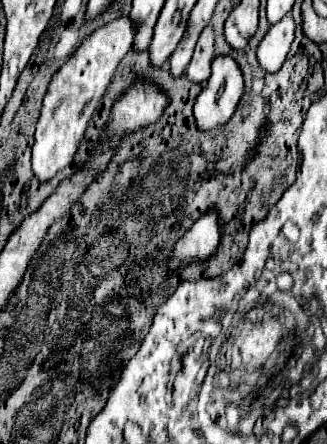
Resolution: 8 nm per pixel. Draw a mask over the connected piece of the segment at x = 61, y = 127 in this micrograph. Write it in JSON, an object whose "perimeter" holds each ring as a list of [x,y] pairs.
{"perimeter":[[[116,18],[100,28],[96,28],[78,48],[76,52],[56,70],[48,92],[44,96],[42,112],[36,124],[34,146],[32,146],[32,168],[40,182],[54,178],[64,166],[72,162],[74,152],[84,136],[84,130],[106,92],[110,78],[124,58],[126,52],[132,50],[134,42],[134,24],[130,18]]]}

